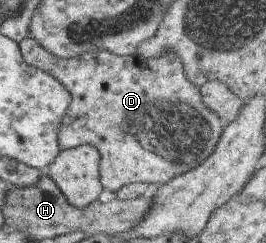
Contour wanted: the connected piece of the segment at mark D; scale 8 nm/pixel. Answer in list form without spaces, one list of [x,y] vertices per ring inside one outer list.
[[[32,38],[23,39],[18,50],[25,64],[51,75],[69,93],[69,104],[57,127],[60,150],[91,145],[99,153],[99,182],[102,189],[115,192],[128,184],[147,184],[150,189],[164,185],[178,174],[197,166],[213,152],[222,127],[216,114],[204,107],[199,87],[186,81],[176,52],[164,47],[159,56],[119,56],[108,50],[90,50],[71,58],[57,58]]]

